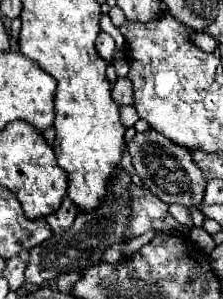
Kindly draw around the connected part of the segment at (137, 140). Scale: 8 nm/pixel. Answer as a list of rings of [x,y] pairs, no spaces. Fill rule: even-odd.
[[[147,130],[143,134],[135,134],[133,140],[127,144],[129,154],[133,158],[133,168],[139,174],[141,182],[163,202],[167,204],[183,204],[183,206],[199,206],[203,202],[207,180],[203,170],[193,162],[191,152],[185,146],[163,138],[163,134],[155,130]]]

